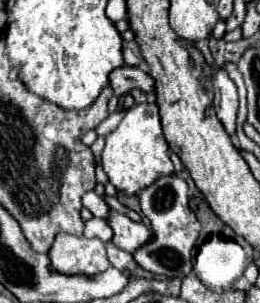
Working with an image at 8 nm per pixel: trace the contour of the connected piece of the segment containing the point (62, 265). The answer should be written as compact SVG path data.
M60 232L54 238L48 258L50 258L50 268L66 276L72 274L96 276L98 272L104 272L110 266L104 242L100 238L72 236L64 232Z

